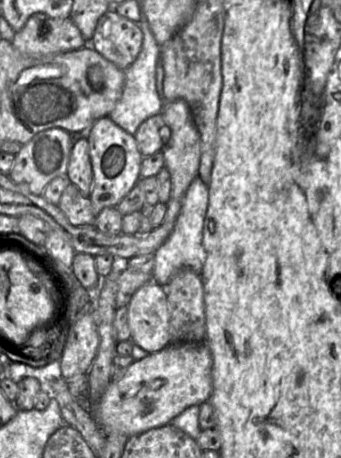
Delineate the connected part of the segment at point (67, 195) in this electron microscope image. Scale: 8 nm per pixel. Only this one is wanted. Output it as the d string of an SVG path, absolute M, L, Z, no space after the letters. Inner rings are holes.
M71 183L63 191L58 207L73 226L94 225L95 223L96 216L92 211L89 197L83 195Z

